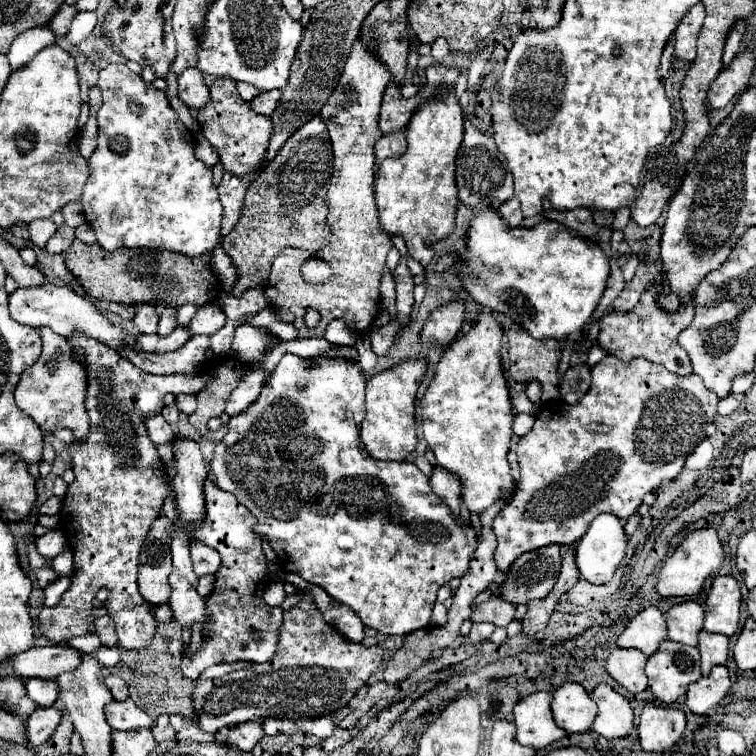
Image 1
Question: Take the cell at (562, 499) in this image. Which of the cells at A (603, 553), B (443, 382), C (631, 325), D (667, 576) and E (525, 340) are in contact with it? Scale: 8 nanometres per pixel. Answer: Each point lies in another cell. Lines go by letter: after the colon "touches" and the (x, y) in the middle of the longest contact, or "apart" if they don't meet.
A: touches (595, 518)
B: touches (515, 494)
C: touches (652, 362)
D: apart
E: touches (551, 402)

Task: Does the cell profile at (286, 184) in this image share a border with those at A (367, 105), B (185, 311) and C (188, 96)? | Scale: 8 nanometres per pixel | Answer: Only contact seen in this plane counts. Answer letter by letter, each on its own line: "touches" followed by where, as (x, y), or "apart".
A: touches (327, 206)
B: apart
C: apart

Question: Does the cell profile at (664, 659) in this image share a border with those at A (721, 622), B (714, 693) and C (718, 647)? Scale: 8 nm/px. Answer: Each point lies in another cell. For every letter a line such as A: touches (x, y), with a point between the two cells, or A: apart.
A: apart
B: touches (690, 684)
C: touches (700, 660)

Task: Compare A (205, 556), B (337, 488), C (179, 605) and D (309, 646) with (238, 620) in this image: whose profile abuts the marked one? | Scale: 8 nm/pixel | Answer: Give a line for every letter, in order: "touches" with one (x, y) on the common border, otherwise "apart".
A: touches (213, 549)
B: touches (241, 503)
C: touches (207, 613)
D: touches (248, 660)

